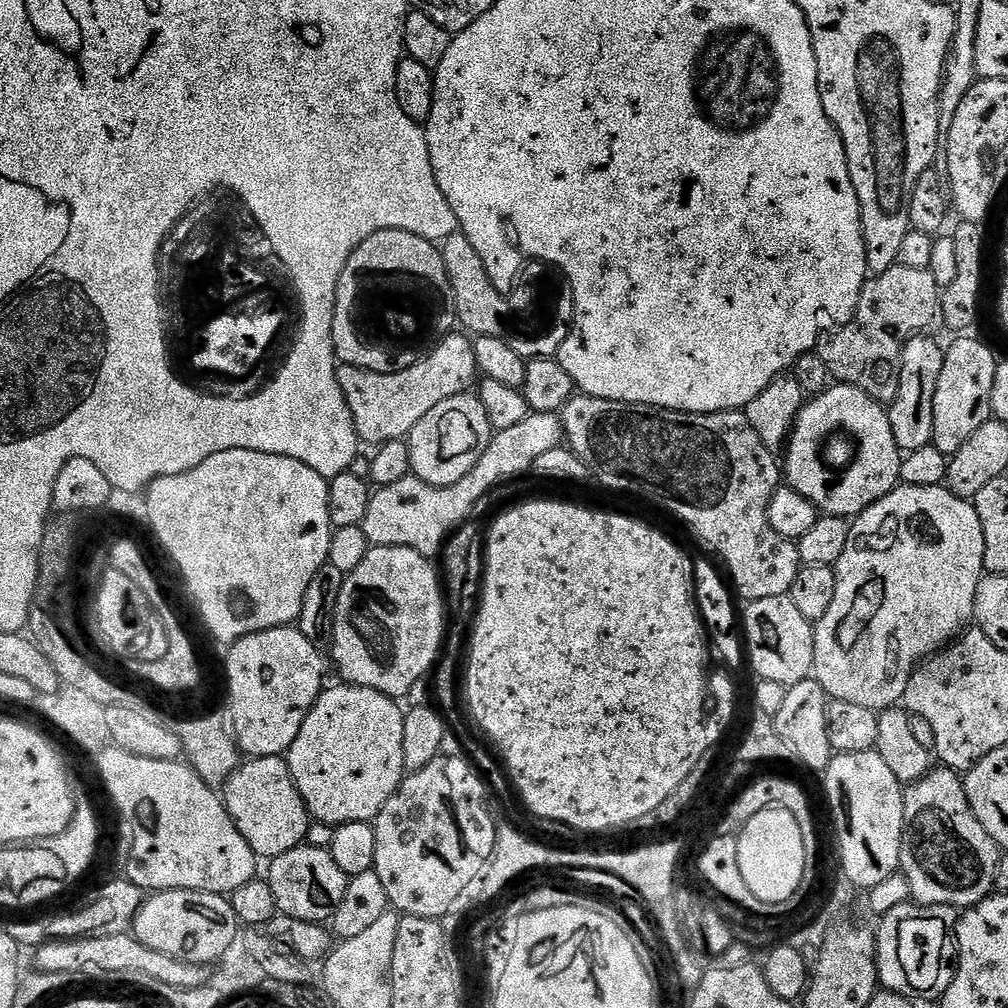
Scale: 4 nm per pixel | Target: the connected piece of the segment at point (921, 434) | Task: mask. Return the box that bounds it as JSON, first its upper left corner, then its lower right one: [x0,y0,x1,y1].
[887,334,945,454]

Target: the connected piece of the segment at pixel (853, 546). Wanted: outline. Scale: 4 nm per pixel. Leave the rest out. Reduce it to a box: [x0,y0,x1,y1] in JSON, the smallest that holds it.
[814,486,986,710]

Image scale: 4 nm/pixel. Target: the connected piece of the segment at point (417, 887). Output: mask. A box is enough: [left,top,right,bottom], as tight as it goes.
[374,758,482,921]

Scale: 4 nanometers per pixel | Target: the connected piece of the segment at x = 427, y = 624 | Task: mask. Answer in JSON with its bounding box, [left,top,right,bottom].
[330,546,446,698]

